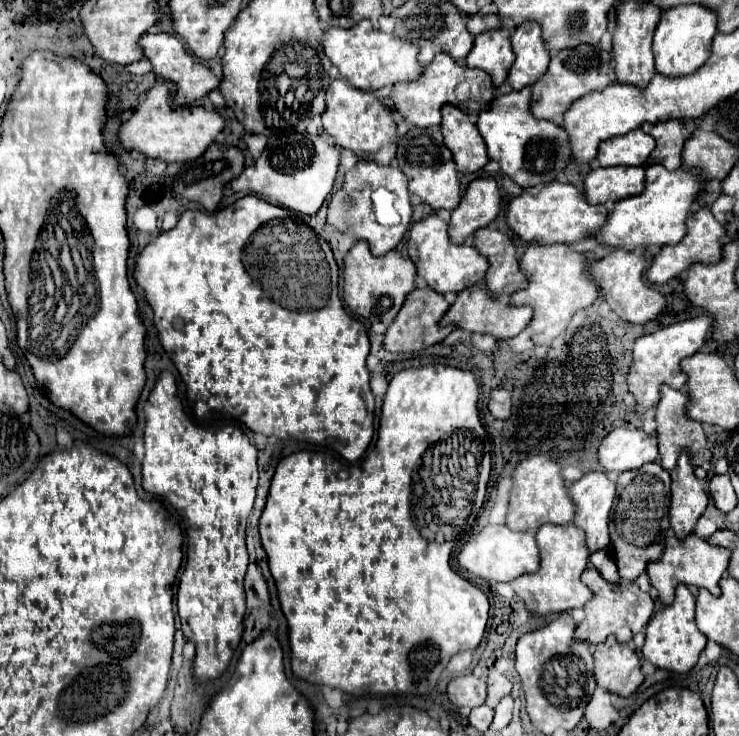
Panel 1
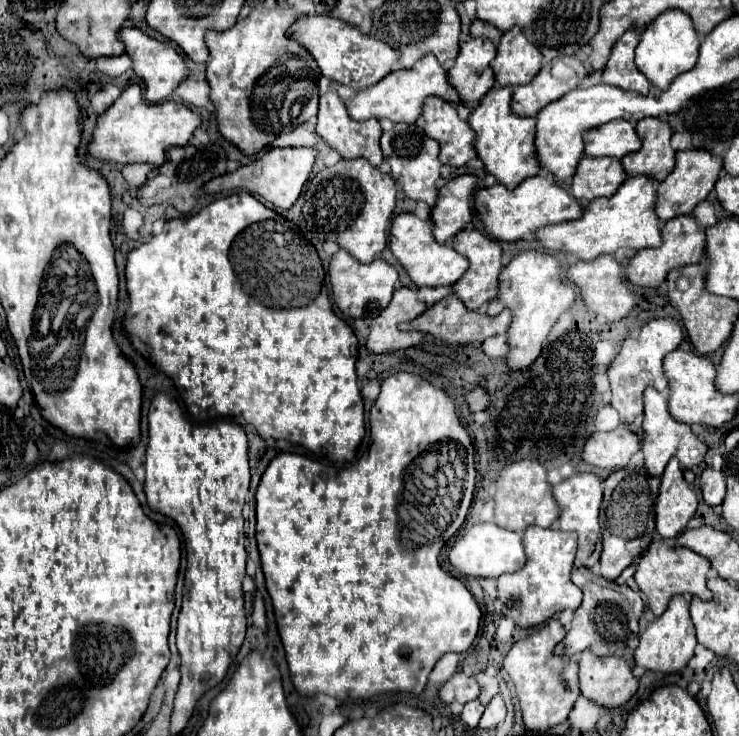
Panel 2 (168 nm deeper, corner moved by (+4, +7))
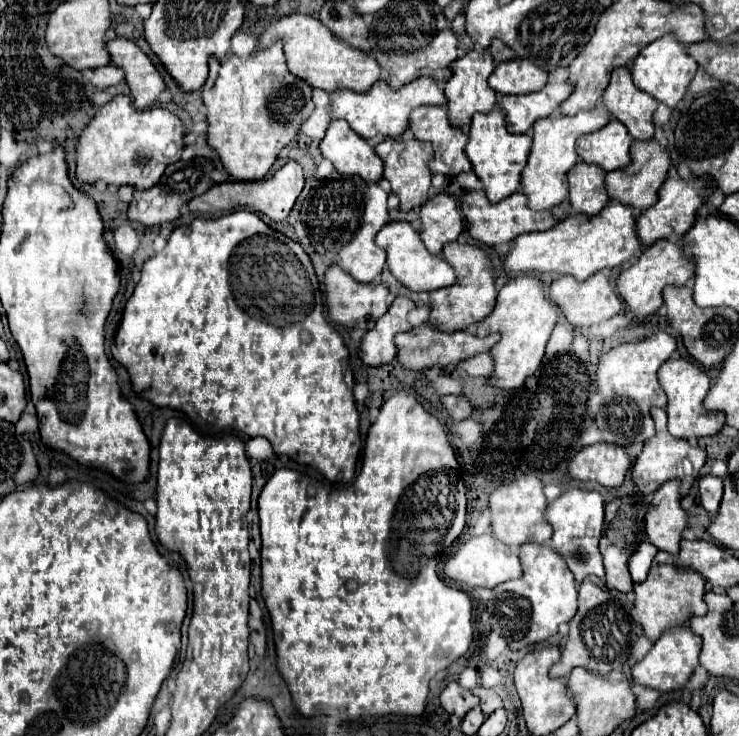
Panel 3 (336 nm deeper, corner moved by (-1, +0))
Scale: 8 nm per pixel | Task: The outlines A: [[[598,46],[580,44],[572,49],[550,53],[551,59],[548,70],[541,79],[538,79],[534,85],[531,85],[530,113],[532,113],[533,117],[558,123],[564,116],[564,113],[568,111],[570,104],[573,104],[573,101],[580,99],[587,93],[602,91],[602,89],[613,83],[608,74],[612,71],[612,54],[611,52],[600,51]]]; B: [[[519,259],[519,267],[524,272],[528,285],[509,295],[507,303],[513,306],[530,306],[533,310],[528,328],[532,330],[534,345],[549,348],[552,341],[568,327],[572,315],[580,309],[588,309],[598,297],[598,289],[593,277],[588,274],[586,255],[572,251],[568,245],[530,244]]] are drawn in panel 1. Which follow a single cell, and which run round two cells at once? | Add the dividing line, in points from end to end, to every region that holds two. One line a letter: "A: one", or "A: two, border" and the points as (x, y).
A: one
B: one

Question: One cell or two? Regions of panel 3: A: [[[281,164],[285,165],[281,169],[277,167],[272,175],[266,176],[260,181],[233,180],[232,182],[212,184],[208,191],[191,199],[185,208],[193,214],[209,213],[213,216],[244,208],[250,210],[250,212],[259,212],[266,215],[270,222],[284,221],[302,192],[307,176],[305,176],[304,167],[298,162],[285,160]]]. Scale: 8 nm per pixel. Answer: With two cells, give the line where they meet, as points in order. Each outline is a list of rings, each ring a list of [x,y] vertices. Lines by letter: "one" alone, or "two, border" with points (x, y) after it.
A: one

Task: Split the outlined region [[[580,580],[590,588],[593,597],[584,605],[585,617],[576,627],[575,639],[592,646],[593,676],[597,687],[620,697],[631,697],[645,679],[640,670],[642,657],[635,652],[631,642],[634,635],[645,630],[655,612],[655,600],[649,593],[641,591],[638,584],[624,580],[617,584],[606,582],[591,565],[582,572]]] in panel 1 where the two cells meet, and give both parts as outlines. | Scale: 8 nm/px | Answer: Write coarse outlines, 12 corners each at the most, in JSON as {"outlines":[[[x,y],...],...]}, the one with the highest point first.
{"outlines":[[[594,566],[576,641],[632,645],[655,612],[638,584],[610,584]],[[614,636],[592,647],[597,687],[631,697],[642,657]]]}

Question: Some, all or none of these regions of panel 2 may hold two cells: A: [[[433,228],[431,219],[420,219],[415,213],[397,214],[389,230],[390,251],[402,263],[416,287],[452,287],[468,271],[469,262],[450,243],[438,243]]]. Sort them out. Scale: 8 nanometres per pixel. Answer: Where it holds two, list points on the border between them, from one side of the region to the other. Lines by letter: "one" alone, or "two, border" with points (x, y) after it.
A: one

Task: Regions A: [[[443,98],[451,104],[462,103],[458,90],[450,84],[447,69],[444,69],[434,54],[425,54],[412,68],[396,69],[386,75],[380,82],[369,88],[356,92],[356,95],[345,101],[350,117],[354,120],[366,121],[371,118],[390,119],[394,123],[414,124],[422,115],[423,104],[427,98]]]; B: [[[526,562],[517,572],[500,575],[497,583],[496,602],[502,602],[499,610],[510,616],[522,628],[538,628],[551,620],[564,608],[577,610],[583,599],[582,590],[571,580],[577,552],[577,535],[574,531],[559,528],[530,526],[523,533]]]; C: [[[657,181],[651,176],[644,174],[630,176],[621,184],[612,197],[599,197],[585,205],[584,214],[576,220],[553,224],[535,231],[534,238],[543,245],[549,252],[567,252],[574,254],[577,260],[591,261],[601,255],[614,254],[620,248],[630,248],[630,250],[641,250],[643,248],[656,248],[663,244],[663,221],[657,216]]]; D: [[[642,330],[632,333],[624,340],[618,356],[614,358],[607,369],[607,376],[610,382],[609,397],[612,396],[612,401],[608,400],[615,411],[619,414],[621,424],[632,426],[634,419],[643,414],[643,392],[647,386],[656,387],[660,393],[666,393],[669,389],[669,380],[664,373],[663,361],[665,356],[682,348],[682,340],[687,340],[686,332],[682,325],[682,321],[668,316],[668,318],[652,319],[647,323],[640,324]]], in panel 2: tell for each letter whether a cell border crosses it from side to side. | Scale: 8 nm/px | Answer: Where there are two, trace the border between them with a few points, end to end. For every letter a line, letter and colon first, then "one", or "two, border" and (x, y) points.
A: one
B: one
C: one
D: one

